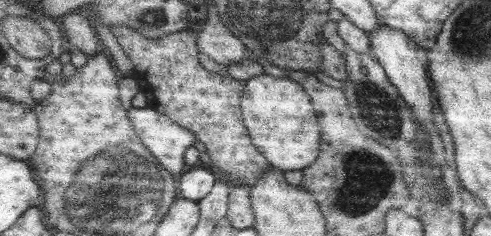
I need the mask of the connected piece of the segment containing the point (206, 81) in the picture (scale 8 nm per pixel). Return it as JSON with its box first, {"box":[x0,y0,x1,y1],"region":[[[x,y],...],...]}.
{"box":[110,24,272,188],"region":[[[122,24],[112,26],[110,30],[134,66],[132,76],[138,82],[148,108],[164,114],[168,120],[196,136],[196,142],[204,146],[204,154],[210,158],[212,168],[218,168],[220,176],[228,176],[234,184],[250,188],[260,182],[264,174],[272,174],[264,156],[260,156],[250,144],[248,132],[242,124],[240,100],[244,94],[244,82],[232,78],[226,68],[220,68],[220,74],[214,74],[198,64],[198,34],[186,28],[154,40]]]}

